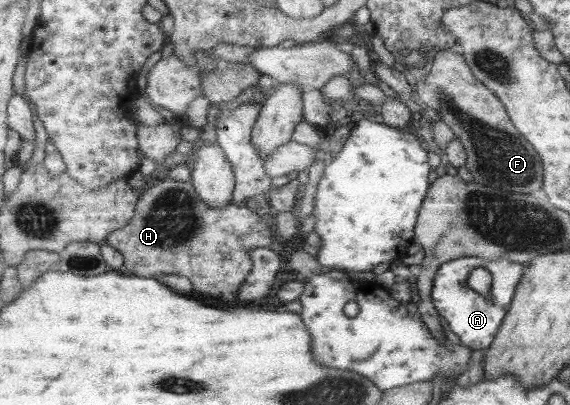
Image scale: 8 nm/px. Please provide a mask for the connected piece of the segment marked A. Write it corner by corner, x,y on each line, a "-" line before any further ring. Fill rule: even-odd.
471,256
449,260
438,267
433,280
432,301
438,311
439,318
443,317
450,331
458,335
461,343
470,349
486,349
494,339
498,328
508,313
515,289
524,274
524,266
504,258
486,260
-
476,267
484,267
492,275
491,297
486,299
467,285
470,272

